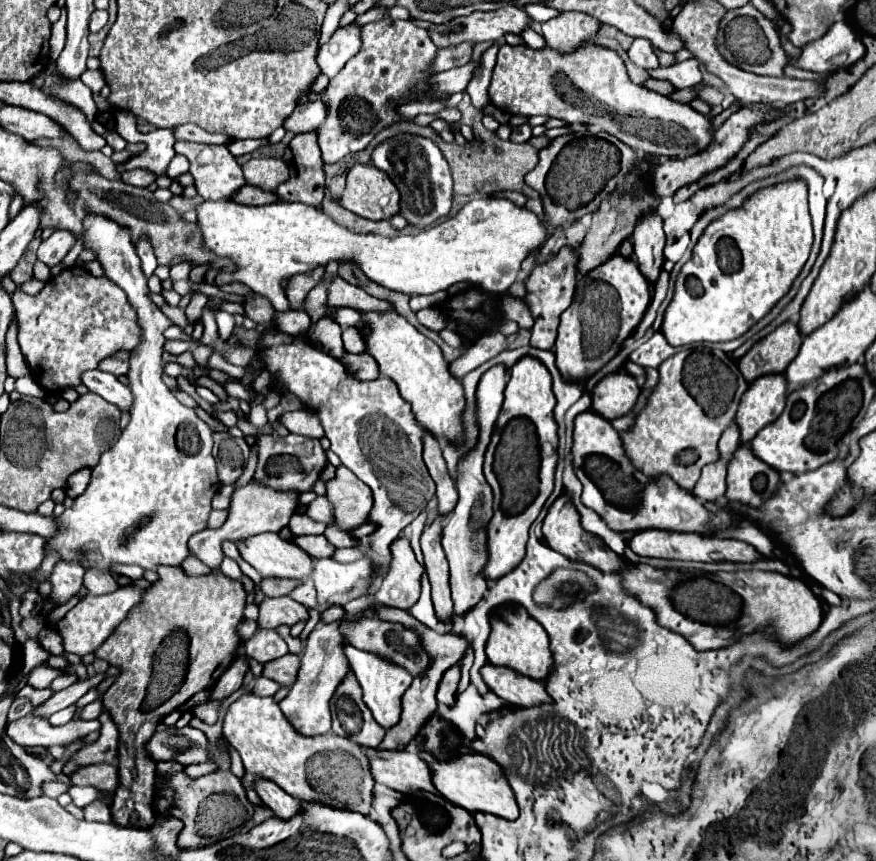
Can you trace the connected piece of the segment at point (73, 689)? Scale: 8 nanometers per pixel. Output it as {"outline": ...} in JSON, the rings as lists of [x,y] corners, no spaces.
{"outline":[[[97,674],[97,676],[89,676],[87,680],[79,680],[79,682],[71,684],[69,688],[65,688],[65,690],[61,690],[61,692],[55,692],[47,702],[35,706],[35,708],[31,710],[31,714],[37,714],[37,716],[41,716],[41,718],[49,718],[49,716],[55,714],[57,710],[63,710],[63,708],[75,704],[89,688],[97,686],[103,678],[105,678],[105,674]]]}

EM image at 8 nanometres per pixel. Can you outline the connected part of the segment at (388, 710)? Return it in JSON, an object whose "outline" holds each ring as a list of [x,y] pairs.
{"outline":[[[345,644],[343,650],[347,654],[349,664],[353,666],[353,672],[357,676],[361,688],[363,688],[363,700],[369,706],[369,710],[373,712],[373,718],[385,730],[395,726],[399,722],[399,714],[401,714],[401,696],[411,686],[413,676],[407,670],[403,670],[403,666],[395,666],[387,658],[377,658],[377,654],[367,654],[365,650],[357,650],[351,644]]]}

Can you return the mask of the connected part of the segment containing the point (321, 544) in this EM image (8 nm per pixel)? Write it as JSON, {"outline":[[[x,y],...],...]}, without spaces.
{"outline":[[[323,534],[321,536],[295,536],[293,542],[299,544],[313,558],[329,558],[335,552],[335,546]]]}

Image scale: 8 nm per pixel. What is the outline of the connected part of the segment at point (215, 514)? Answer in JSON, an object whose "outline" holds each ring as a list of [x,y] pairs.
{"outline":[[[229,508],[225,510],[212,510],[208,518],[208,527],[216,529],[221,527],[229,514]]]}

